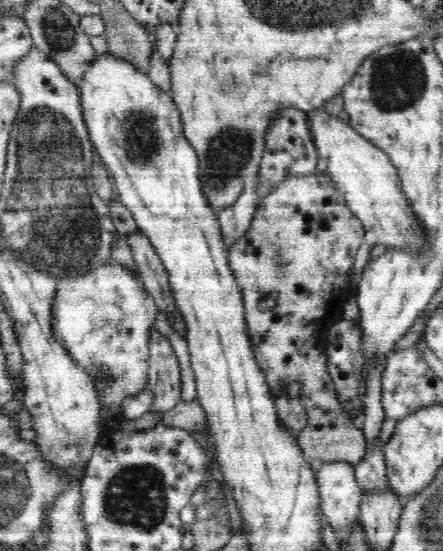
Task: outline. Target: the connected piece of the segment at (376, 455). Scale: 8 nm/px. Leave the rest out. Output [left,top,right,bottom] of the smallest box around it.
[354,442,388,492]

